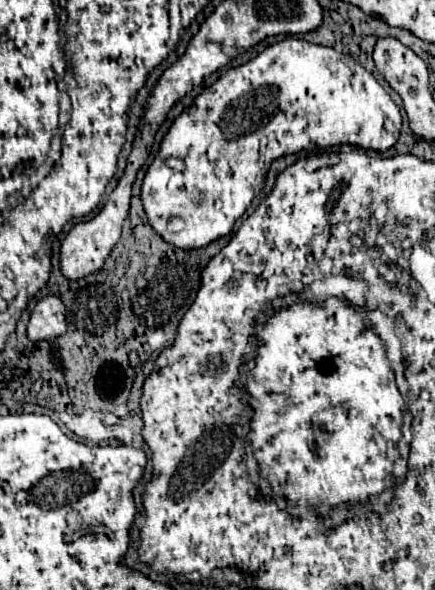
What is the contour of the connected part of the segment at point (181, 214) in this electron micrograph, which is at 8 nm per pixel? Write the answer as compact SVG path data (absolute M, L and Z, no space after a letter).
M286 38L266 46L246 64L222 74L216 84L192 102L190 110L184 110L172 122L144 176L140 198L150 226L166 242L184 250L202 248L232 230L236 218L246 212L252 198L260 192L272 160L298 150L328 148L336 144L354 144L386 152L396 144L400 128L400 108L358 60L334 48Z

